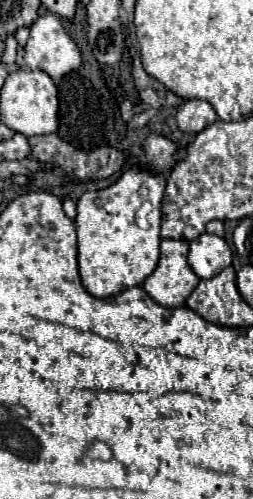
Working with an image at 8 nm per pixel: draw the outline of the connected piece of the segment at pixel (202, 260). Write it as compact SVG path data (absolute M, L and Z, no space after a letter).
M203 233L199 239L189 243L189 265L197 277L209 279L231 265L231 249L225 239Z

